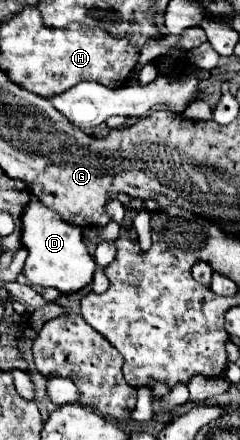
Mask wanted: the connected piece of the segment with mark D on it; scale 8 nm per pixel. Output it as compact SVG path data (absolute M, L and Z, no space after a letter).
M33 200L23 214L23 244L29 248L29 258L25 262L23 274L33 286L53 286L63 294L77 292L93 280L97 262L89 254L81 228L63 222L55 212L45 208L39 200Z

